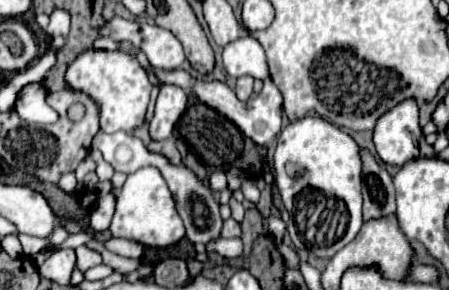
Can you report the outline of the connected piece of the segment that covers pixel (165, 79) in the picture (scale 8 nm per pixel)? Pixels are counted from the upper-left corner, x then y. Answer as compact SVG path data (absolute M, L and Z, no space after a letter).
M153 68L153 72L155 72L155 76L157 76L157 80L161 84L173 84L173 86L179 86L183 90L189 88L203 104L211 106L213 110L217 110L219 114L223 114L227 120L235 122L239 126L239 130L243 130L243 134L247 134L259 146L267 146L269 142L273 142L275 136L281 130L281 122L283 122L283 98L279 94L277 86L269 78L263 80L263 90L261 90L259 96L249 98L247 102L241 102L241 100L237 100L235 92L225 82L219 82L219 80L205 82L205 80L193 78L187 70L157 70L157 68Z

